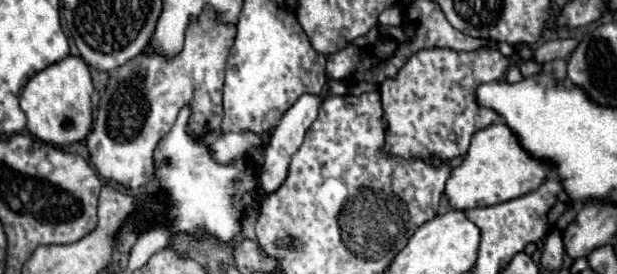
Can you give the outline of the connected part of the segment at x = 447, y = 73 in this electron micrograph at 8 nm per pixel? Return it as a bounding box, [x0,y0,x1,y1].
[379,46,543,164]

